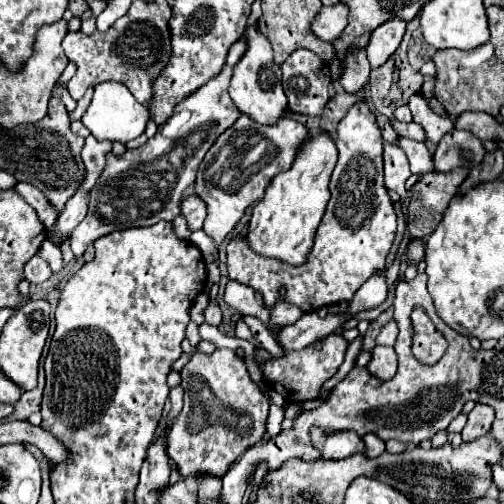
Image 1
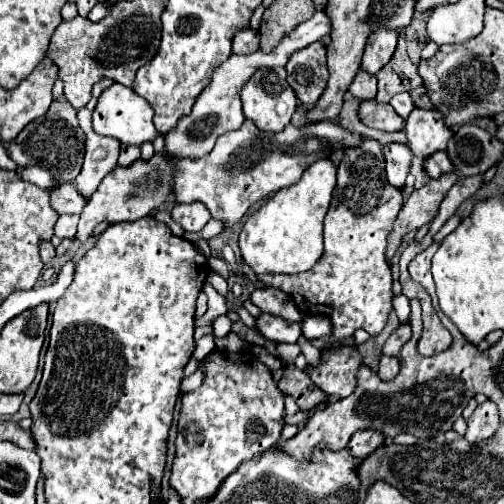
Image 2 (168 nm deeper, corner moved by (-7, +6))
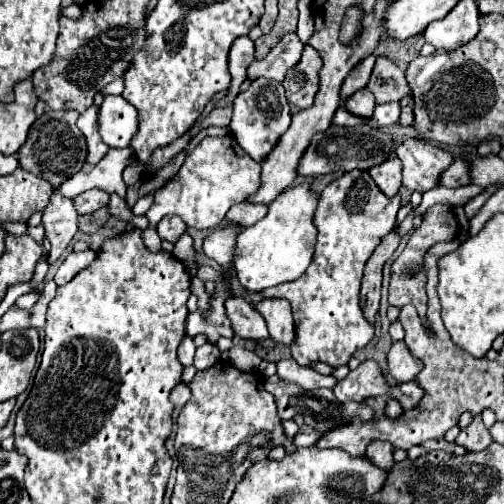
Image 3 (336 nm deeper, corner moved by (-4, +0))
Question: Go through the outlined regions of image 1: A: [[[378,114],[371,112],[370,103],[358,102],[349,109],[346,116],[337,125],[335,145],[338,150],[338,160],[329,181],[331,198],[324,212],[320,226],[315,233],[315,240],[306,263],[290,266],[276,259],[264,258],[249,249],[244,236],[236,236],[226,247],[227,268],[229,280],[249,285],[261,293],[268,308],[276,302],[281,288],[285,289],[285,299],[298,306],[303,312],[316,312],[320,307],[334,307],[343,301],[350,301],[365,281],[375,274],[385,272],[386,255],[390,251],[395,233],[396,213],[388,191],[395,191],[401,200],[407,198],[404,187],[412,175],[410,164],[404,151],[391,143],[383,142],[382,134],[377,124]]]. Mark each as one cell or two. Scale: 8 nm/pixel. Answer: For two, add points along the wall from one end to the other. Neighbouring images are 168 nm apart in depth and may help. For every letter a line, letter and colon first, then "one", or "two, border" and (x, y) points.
A: two, border (383, 142), (381, 154), (382, 176), (384, 185), (388, 189)

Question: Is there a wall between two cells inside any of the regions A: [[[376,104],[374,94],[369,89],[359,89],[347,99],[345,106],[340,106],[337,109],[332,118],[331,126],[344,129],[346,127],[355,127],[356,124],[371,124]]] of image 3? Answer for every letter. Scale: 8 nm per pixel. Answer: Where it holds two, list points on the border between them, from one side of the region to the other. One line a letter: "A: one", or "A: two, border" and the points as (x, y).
A: two, border (344, 108), (359, 117), (371, 121)

